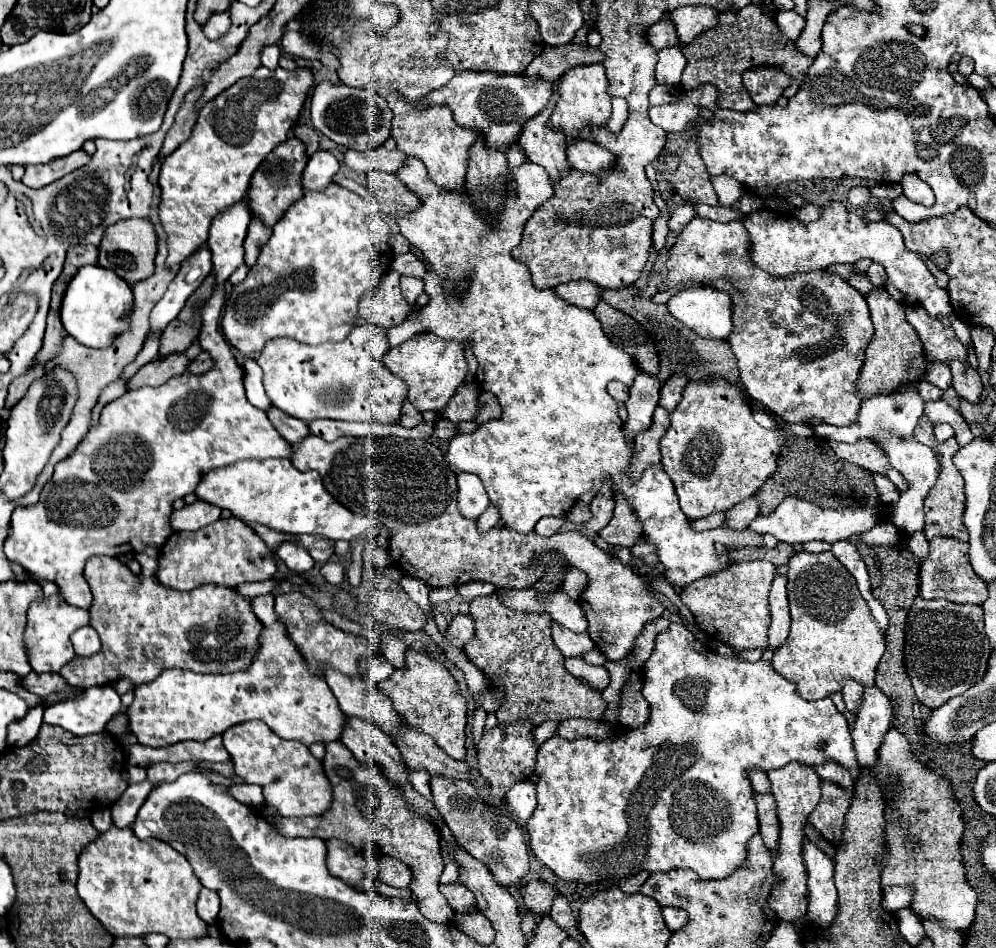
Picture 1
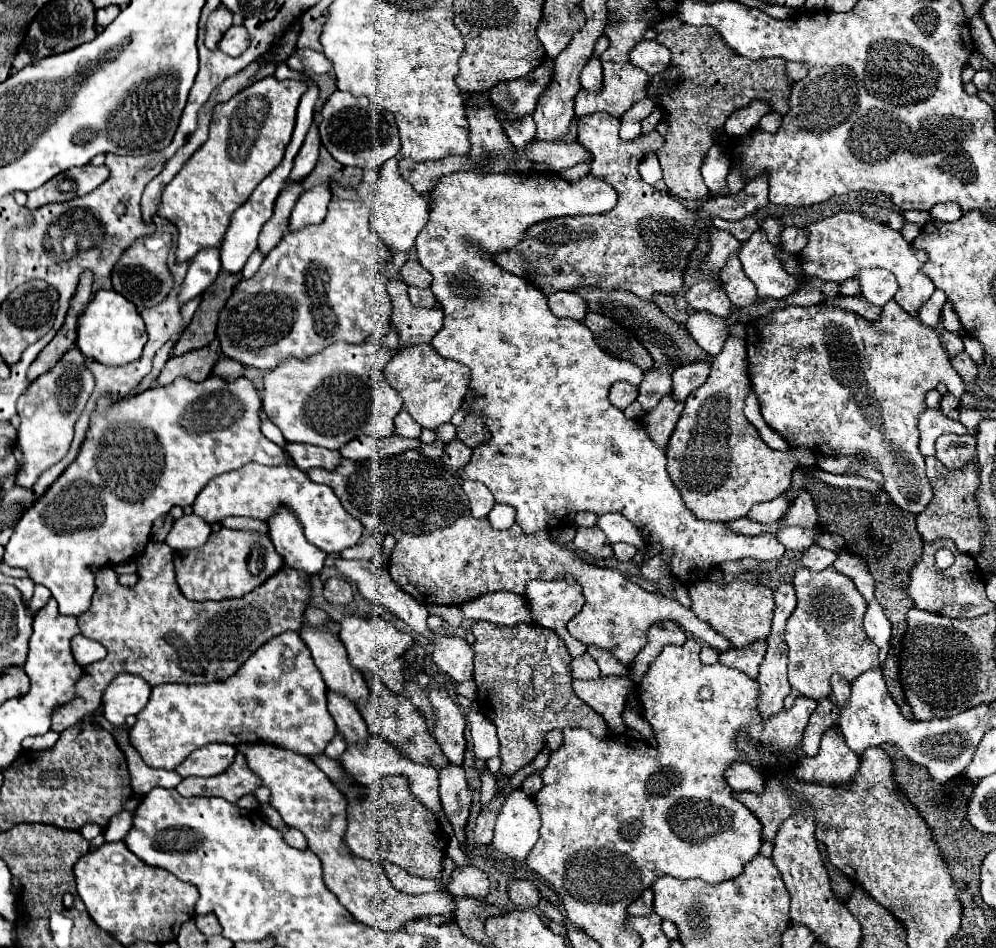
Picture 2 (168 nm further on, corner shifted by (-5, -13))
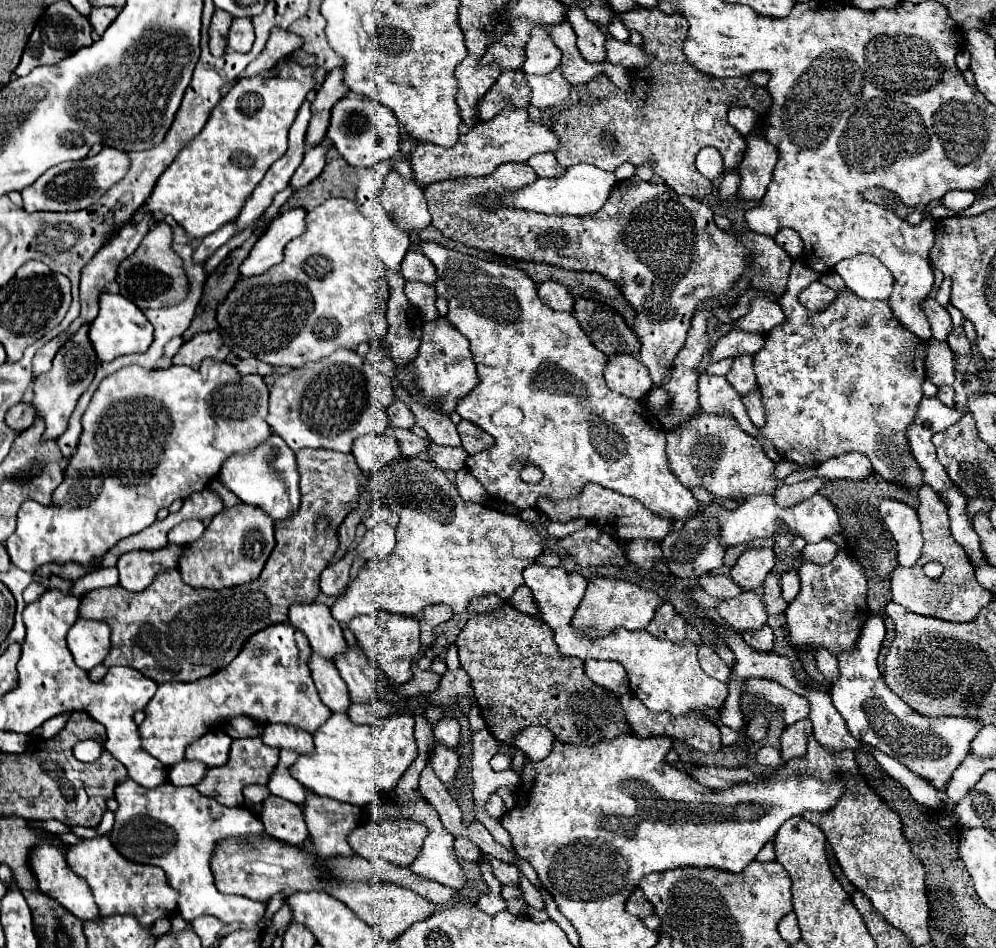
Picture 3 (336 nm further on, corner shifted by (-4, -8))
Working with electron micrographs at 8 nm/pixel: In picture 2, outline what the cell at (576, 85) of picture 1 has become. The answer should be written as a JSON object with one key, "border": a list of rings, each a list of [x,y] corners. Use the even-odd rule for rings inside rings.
{"border":[[[591,55],[585,69],[581,71],[581,87],[585,91],[597,91],[597,87],[601,87],[603,83],[603,67],[601,67],[601,59],[597,55]]]}

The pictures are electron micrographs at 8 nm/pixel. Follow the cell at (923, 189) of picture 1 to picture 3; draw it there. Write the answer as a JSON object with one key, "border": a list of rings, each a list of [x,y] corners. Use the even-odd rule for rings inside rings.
{"border":[[[952,190],[952,192],[946,192],[946,194],[942,196],[940,204],[942,204],[944,208],[948,208],[948,210],[952,210],[952,212],[960,214],[962,210],[970,208],[974,200],[976,200],[974,192],[964,192],[964,190]]]}

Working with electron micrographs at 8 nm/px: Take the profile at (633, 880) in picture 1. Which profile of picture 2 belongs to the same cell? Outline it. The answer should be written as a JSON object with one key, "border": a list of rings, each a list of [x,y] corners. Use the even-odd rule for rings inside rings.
{"border":[[[647,889],[637,901],[633,901],[633,903],[627,907],[627,913],[629,913],[629,915],[635,915],[635,917],[651,915],[651,913],[653,913],[653,891]]]}

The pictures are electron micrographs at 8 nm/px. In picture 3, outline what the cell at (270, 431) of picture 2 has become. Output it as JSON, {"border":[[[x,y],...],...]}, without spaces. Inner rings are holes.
{"border":[[[272,434],[264,446],[258,446],[250,456],[232,456],[218,474],[244,504],[252,504],[262,508],[274,522],[292,518],[300,508],[300,488],[298,488],[298,470],[294,452],[288,444],[278,436]]]}

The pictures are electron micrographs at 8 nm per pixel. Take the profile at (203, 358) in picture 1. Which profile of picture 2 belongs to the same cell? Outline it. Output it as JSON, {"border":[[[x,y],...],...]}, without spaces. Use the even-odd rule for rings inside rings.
{"border":[[[221,359],[221,361],[215,365],[213,375],[223,377],[223,379],[239,379],[239,377],[245,375],[245,365],[235,363],[233,359]]]}

